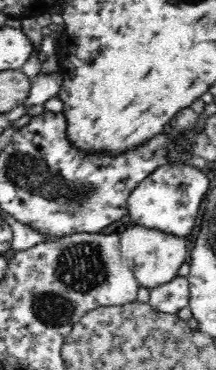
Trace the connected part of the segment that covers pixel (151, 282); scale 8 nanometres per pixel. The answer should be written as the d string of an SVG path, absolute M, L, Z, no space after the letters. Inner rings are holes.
M134 224L122 228L119 233L122 260L130 270L133 270L139 287L154 290L178 276L178 269L186 262L186 254L188 254L184 237L174 237L156 229L147 229Z

